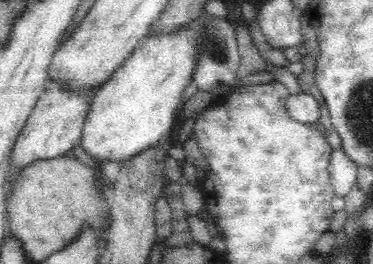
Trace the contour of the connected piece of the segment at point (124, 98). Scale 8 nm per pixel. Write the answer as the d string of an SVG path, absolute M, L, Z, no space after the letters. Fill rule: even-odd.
M206 17L194 19L185 30L171 34L147 34L135 51L107 83L94 91L84 116L80 145L100 162L127 163L127 160L164 144L171 136L175 114L183 104L182 94L191 83L200 32Z

